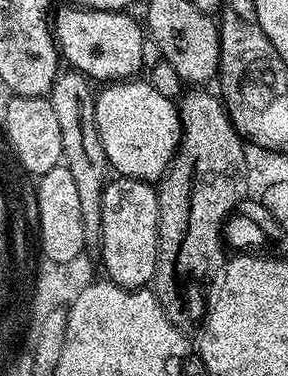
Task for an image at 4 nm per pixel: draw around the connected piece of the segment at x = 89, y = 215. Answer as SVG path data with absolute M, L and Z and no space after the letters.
M62 69L57 72L53 87L48 93L51 109L59 120L59 134L63 136L63 165L71 169L75 181L75 193L79 196L79 214L83 217L83 237L86 248L97 249L103 233L103 193L111 175L107 157L103 153L103 141L99 141L99 129L95 125L95 91L90 80L81 71Z

